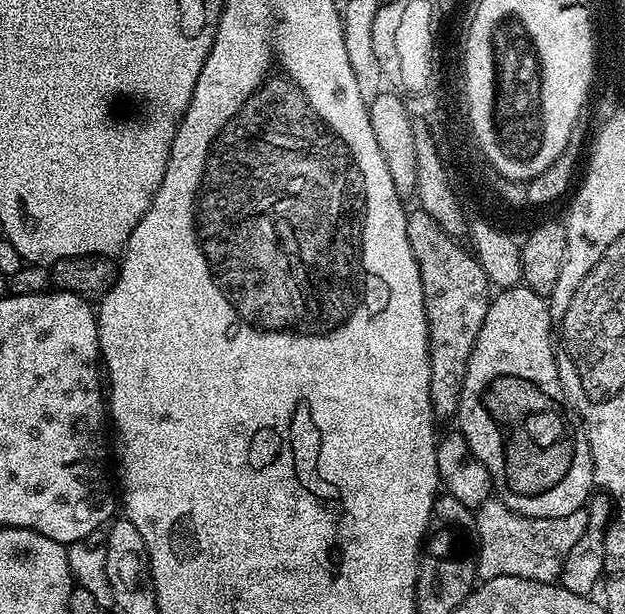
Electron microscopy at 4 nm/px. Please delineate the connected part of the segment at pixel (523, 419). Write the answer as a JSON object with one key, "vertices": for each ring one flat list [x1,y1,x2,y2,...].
{"vertices":[[518,284,513,287,498,289,492,295,487,308,487,316,483,320,483,328,479,328,479,336,475,340,475,348,471,352,467,364,467,372,463,380,463,392,455,415,456,422,456,429,467,440,467,444,471,444,471,452,475,452,475,456,479,456,479,460,483,462,483,468,487,468,487,472,491,474,494,495,515,513,532,518,571,516,571,512,582,509,594,493,593,461,591,460,591,448,585,435,585,428,581,425,581,419,577,417,573,407,570,406,569,398,559,380,559,368,557,367,557,355,555,353,555,331,553,320,549,317,549,303,529,286]]}

